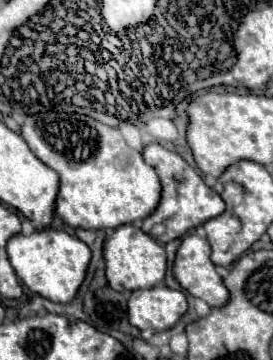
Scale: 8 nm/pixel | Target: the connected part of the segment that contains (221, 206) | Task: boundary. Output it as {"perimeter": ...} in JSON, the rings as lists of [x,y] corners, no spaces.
{"perimeter":[[[153,143],[153,145],[147,145],[143,149],[143,159],[157,171],[159,179],[161,179],[161,185],[163,185],[163,193],[161,193],[161,203],[159,207],[155,209],[155,213],[151,217],[147,217],[141,225],[143,231],[147,231],[151,235],[151,229],[159,223],[165,227],[165,231],[161,235],[157,235],[155,239],[161,241],[161,243],[167,243],[167,241],[173,241],[173,239],[179,239],[183,237],[189,229],[195,229],[199,225],[203,225],[205,221],[221,215],[225,211],[225,203],[223,199],[213,191],[209,189],[203,179],[199,177],[199,173],[177,153],[165,149],[163,145],[159,143]]]}

